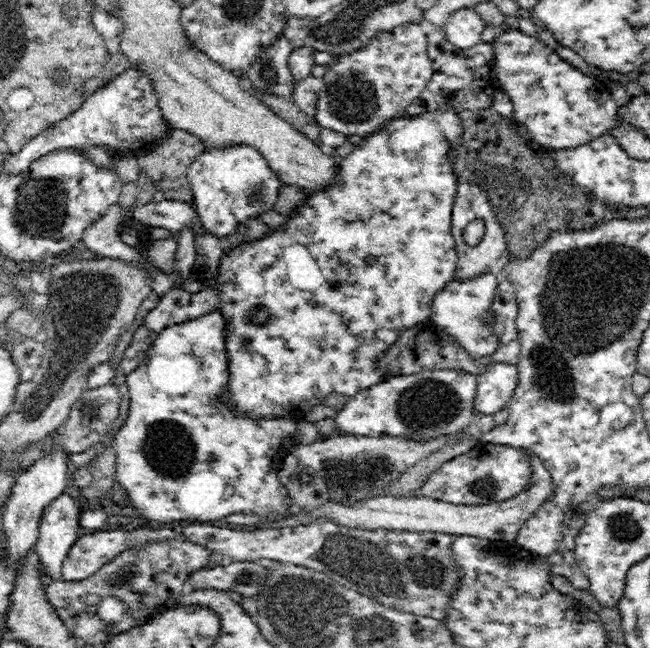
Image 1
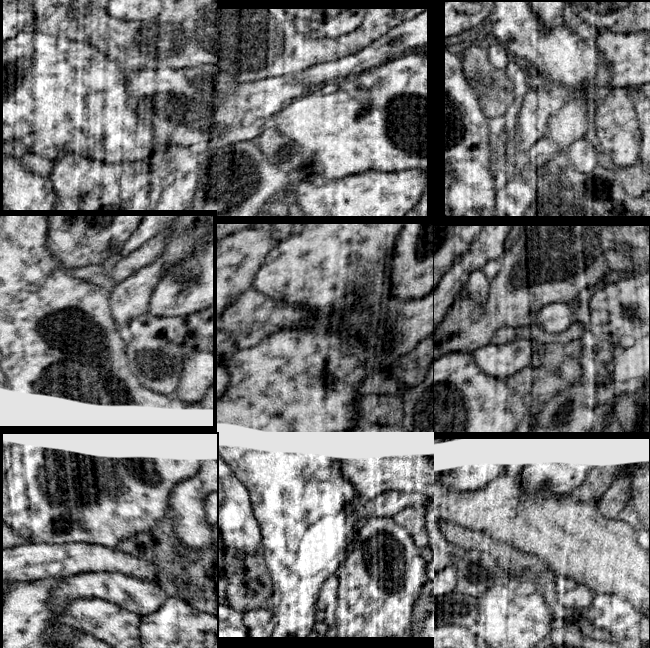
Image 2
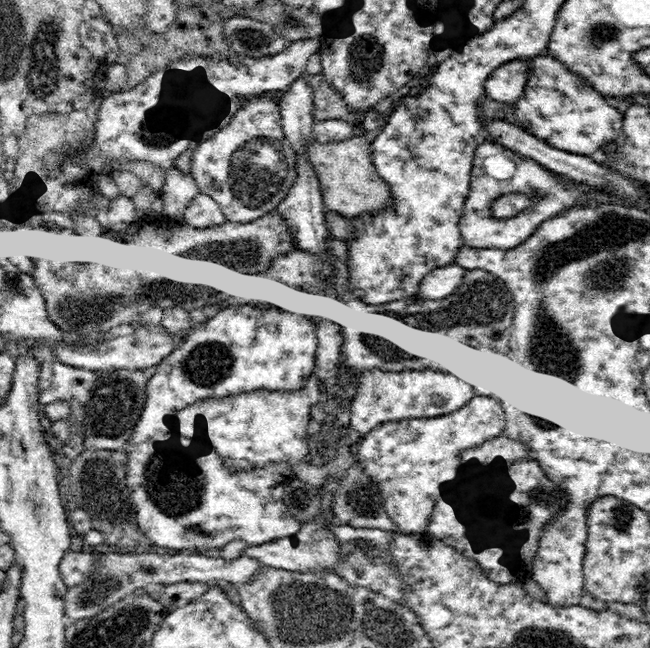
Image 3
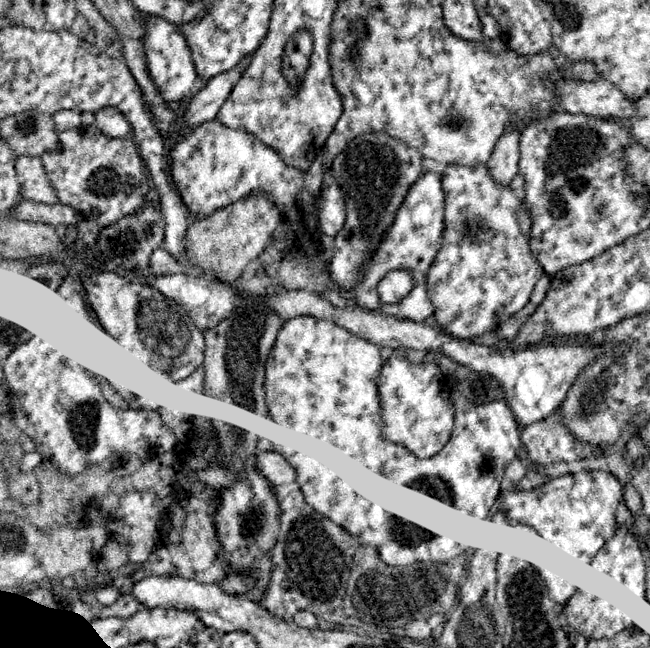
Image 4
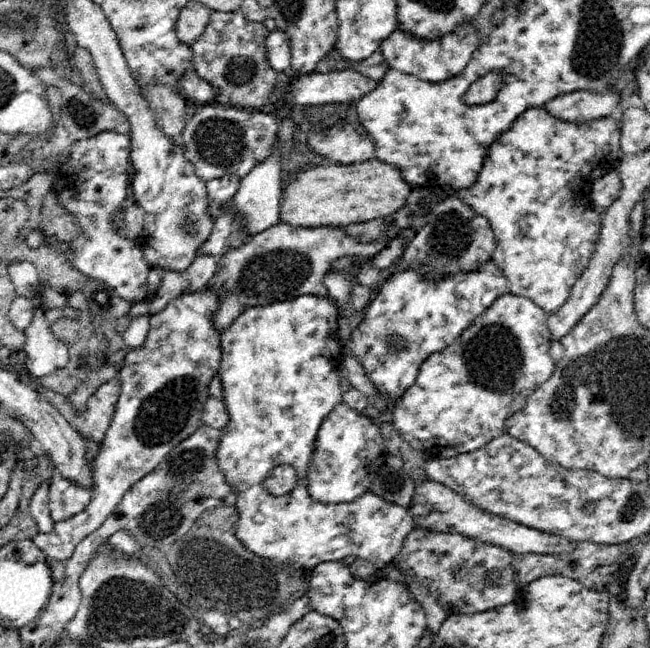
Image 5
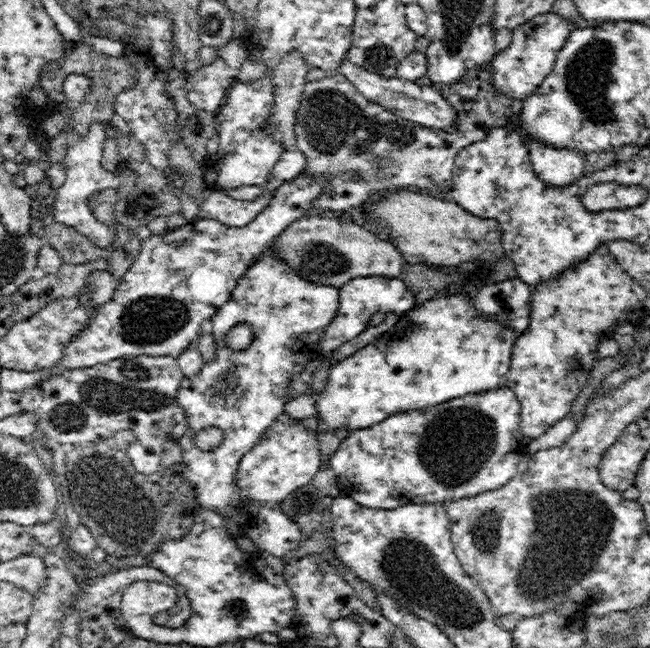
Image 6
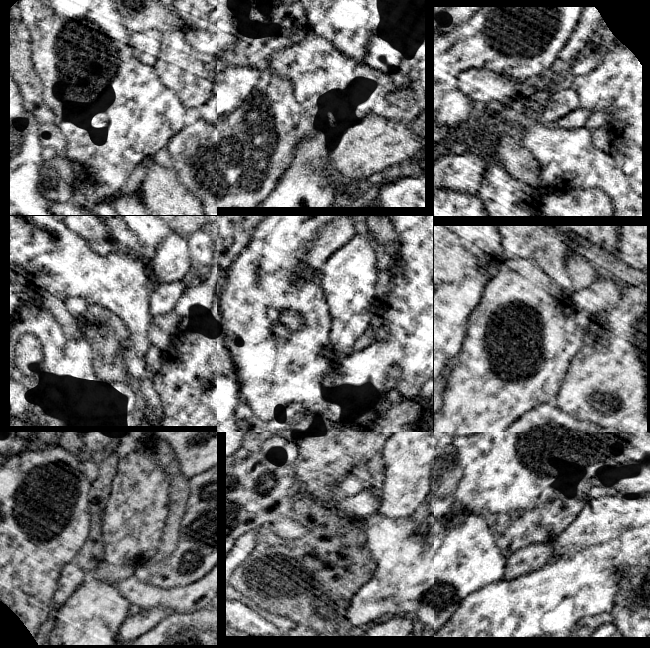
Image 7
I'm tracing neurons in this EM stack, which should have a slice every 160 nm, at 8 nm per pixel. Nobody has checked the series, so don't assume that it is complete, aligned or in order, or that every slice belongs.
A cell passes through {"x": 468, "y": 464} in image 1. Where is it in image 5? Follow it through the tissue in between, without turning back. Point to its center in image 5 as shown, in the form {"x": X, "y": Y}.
{"x": 620, "y": 388}

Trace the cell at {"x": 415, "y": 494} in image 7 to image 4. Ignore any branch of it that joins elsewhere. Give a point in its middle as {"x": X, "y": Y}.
{"x": 417, "y": 414}

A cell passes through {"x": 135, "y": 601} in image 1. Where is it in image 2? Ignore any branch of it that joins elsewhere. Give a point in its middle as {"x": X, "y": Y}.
{"x": 236, "y": 34}

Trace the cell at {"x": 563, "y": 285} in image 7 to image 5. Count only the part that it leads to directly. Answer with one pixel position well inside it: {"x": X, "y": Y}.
{"x": 535, "y": 189}

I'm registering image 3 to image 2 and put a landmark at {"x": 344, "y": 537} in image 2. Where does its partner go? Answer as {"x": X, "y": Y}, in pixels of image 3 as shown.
{"x": 391, "y": 117}

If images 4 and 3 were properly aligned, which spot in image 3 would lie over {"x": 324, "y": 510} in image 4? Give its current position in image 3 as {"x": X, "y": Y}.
{"x": 158, "y": 400}

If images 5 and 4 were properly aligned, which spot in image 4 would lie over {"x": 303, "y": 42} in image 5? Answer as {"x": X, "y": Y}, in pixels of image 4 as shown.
{"x": 130, "y": 115}

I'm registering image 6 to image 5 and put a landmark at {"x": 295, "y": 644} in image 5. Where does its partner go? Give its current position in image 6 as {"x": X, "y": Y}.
{"x": 140, "y": 587}

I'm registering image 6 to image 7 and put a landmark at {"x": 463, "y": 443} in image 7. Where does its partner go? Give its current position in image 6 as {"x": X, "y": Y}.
{"x": 337, "y": 505}

